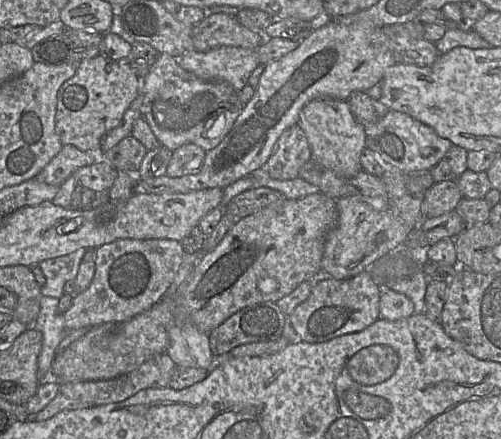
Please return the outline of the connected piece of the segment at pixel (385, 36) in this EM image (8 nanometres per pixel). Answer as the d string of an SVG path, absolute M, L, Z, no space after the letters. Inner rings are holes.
M325 17L317 22L315 29L303 38L297 48L265 65L253 97L243 106L230 132L221 143L208 151L201 171L182 177L169 177L166 174L139 180L137 189L144 193L189 193L192 191L220 187L225 189L235 181L247 177L254 170L267 163L279 137L288 128L297 125L301 110L309 102L319 98L348 100L355 91L365 92L382 80L386 70L398 63L395 57L395 40L398 37L424 38L431 42L441 39L447 28L442 25L422 23L418 19L406 23L379 26L372 22L345 25Z

